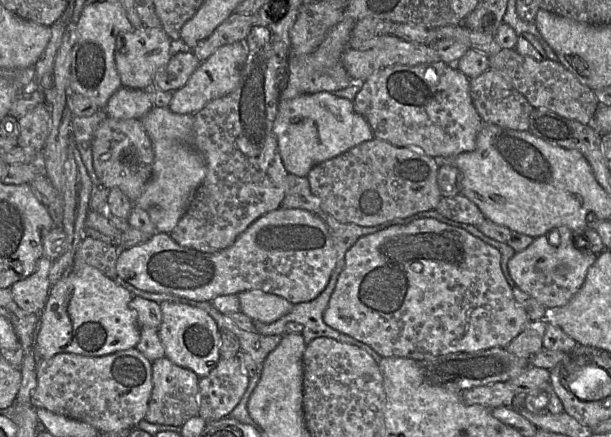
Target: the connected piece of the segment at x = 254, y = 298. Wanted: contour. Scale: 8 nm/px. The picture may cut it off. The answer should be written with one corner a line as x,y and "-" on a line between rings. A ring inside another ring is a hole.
247,290
237,294
240,311
252,320
269,324
286,315
293,304
275,294
260,290

